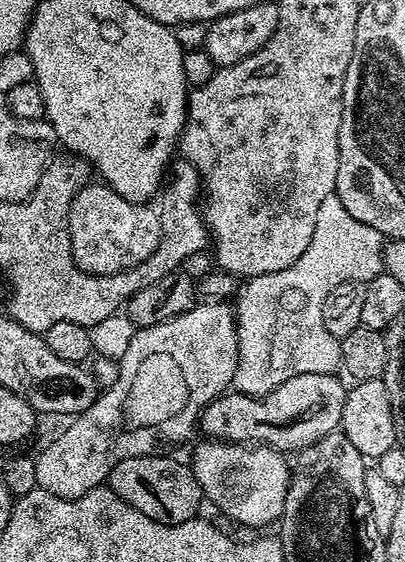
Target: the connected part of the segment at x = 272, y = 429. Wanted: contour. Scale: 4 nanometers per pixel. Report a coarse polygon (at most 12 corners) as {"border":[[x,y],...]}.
{"border":[[301,373],[267,395],[224,393],[207,439],[298,453],[340,430],[348,388]]}

